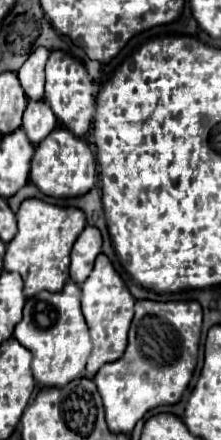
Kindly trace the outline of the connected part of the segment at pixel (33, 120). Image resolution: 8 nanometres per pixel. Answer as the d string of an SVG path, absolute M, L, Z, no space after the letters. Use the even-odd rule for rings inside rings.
M30 100L28 102L22 128L34 146L40 140L44 140L56 128L56 124L58 124L56 116L54 116L54 112L50 112L50 106L44 100L38 100L38 102Z

